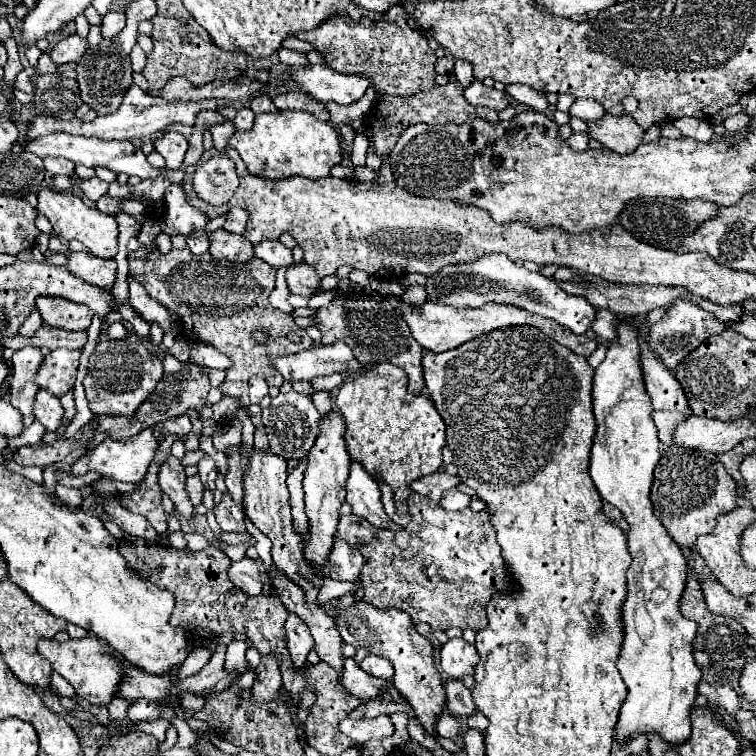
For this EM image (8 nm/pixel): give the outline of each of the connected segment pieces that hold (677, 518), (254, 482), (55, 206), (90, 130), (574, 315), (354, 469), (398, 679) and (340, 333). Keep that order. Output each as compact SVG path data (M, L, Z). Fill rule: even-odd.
M668 446L654 470L652 482L654 514L674 538L674 542L694 548L700 534L710 534L716 526L716 516L738 506L738 486L724 470L718 456L680 446Z
M252 452L250 466L244 476L244 492L246 492L246 516L256 524L256 528L266 534L272 540L272 560L274 564L288 574L290 580L300 584L300 588L306 594L306 600L310 604L318 604L318 590L322 588L328 574L322 570L316 570L312 562L304 558L304 542L306 536L294 530L292 520L292 504L290 504L290 492L286 488L288 468L286 460L270 454L270 452Z
M40 188L36 208L52 222L52 228L60 238L78 240L78 242L86 244L86 248L94 256L102 256L102 258L116 256L116 252L118 252L118 240L116 240L118 238L118 224L116 224L114 216L108 216L108 214L102 214L100 210L84 206L82 198L72 192L58 192L54 188Z
M132 86L126 96L122 106L108 116L98 116L94 122L80 122L80 120L54 120L50 116L38 116L32 118L30 122L30 130L28 136L24 138L24 142L38 138L38 136L46 136L50 132L70 132L76 136L100 136L104 140L136 140L136 138L150 138L158 132L162 132L168 124L180 122L186 126L194 126L196 124L196 116L200 110L214 110L218 106L218 100L190 100L190 102L168 102L160 96L150 96L146 94L140 86Z
M492 254L480 258L476 264L450 264L444 266L438 274L432 274L426 282L428 300L440 300L442 304L450 304L456 308L480 306L488 302L504 302L516 304L528 312L550 318L574 334L584 334L590 330L596 310L584 296L566 294L552 278L544 278L540 272L530 272L522 264L508 260L504 254Z
M352 460L350 464L346 492L346 502L352 506L352 512L356 516L366 518L372 526L396 528L382 508L381 492L376 481L358 460Z
M346 594L340 598L338 606L338 618L336 618L338 630L342 634L342 640L352 644L354 648L366 648L368 652L388 658L394 664L394 686L396 690L410 702L414 708L416 718L422 722L426 732L430 732L434 738L436 734L436 722L438 716L446 708L446 690L444 690L444 678L440 670L436 668L434 648L430 640L416 632L414 622L400 610L378 610L364 602L354 602L354 594Z
M342 266L336 270L338 284L334 288L334 298L330 300L328 306L318 308L314 318L314 326L322 332L322 344L334 344L336 340L346 342L352 350L354 356L362 364L376 364L382 360L388 360L396 366L400 366L408 374L408 390L412 394L424 390L424 378L422 378L422 352L420 344L412 338L408 332L408 326L400 318L400 314L390 306L390 302L380 296L378 292L370 292L370 288L356 288L350 282L350 272L354 268ZM344 286L344 288L340 288Z

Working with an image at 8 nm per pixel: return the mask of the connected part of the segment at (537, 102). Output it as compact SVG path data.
M512 84L506 88L506 94L510 94L514 100L538 110L538 112L544 112L548 108L548 100L542 92L530 88L530 86L520 86L520 84Z

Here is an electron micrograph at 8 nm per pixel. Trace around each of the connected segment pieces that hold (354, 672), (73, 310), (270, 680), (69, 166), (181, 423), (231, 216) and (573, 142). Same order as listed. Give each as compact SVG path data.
M346 658L344 660L344 674L340 674L340 686L344 690L348 690L352 696L356 696L358 700L368 700L374 698L382 686L386 684L386 680L380 680L376 676L366 674L354 658Z
M40 296L36 298L36 308L42 314L42 320L52 328L62 330L86 330L90 326L90 320L94 312L84 306L76 304L66 298L52 298L52 296Z
M262 656L262 664L258 666L256 672L260 676L252 686L252 700L254 702L268 702L276 696L274 692L282 686L280 668L278 668L276 660L272 660L272 656Z
M48 158L44 160L44 168L52 174L74 174L74 164L68 160L60 160L60 158Z
M182 414L182 416L176 416L176 418L166 420L166 422L164 422L164 428L166 428L170 434L174 434L174 436L186 436L186 434L190 432L192 424L190 424L188 416Z
M232 208L228 212L228 218L224 222L224 230L228 232L234 232L234 234L242 234L246 230L246 224L248 224L250 216L244 208Z
M574 132L566 142L570 144L570 148L574 148L578 152L584 152L588 148L588 136L584 132Z

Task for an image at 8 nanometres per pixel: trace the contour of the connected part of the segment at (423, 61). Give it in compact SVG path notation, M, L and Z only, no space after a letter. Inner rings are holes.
M392 4L382 20L367 17L354 20L348 14L340 14L330 16L314 30L296 32L292 36L310 42L330 68L344 74L366 74L378 94L412 96L434 86L434 50L414 28L408 26L408 14L400 4Z

